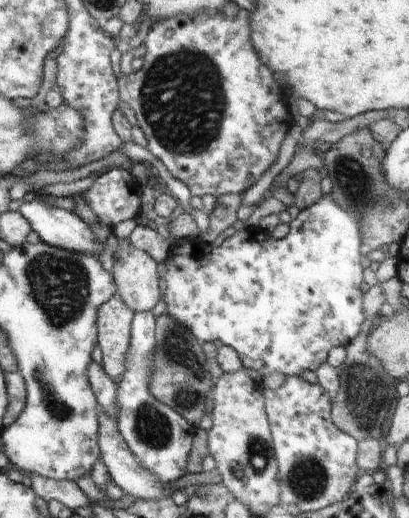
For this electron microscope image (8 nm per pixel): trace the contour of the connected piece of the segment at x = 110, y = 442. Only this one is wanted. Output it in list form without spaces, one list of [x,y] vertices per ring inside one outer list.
[[[100,410],[99,422],[98,442],[100,458],[102,458],[110,478],[113,479],[114,483],[116,483],[124,493],[134,495],[134,497],[140,499],[158,499],[160,495],[167,495],[166,489],[162,487],[163,483],[160,483],[156,477],[152,477],[152,473],[148,473],[148,469],[144,469],[144,467],[136,461],[136,457],[132,455],[130,449],[128,449],[118,429],[116,418],[110,417],[110,415],[106,415],[104,411]]]

